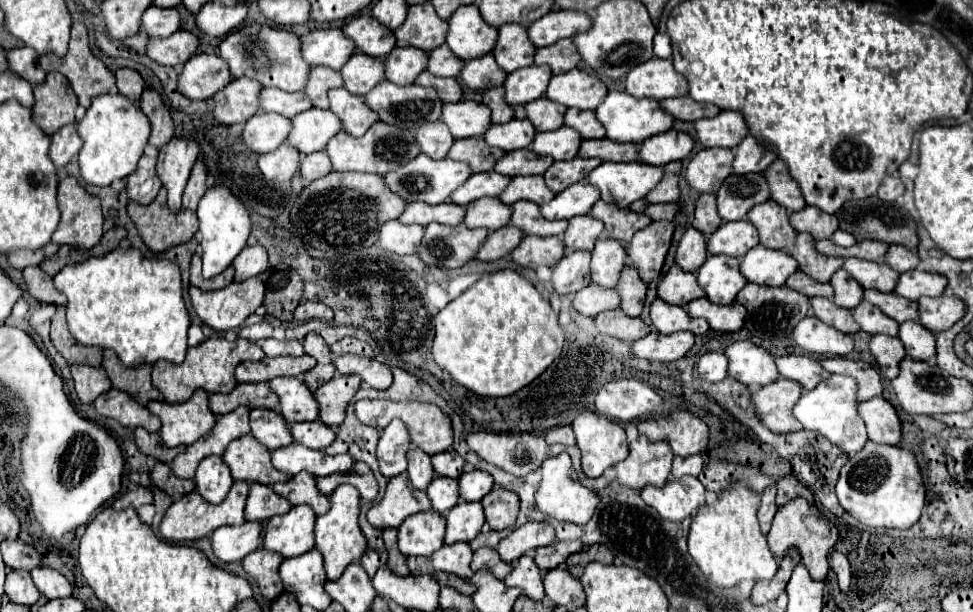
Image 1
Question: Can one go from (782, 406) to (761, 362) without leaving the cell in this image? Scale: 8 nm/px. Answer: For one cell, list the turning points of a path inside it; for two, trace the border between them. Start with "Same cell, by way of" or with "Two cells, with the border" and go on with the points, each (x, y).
Two cells, with the border (750, 389), (755, 388), (755, 386), (761, 387), (764, 385), (768, 385), (768, 383), (773, 383), (774, 381), (777, 381), (778, 377)

